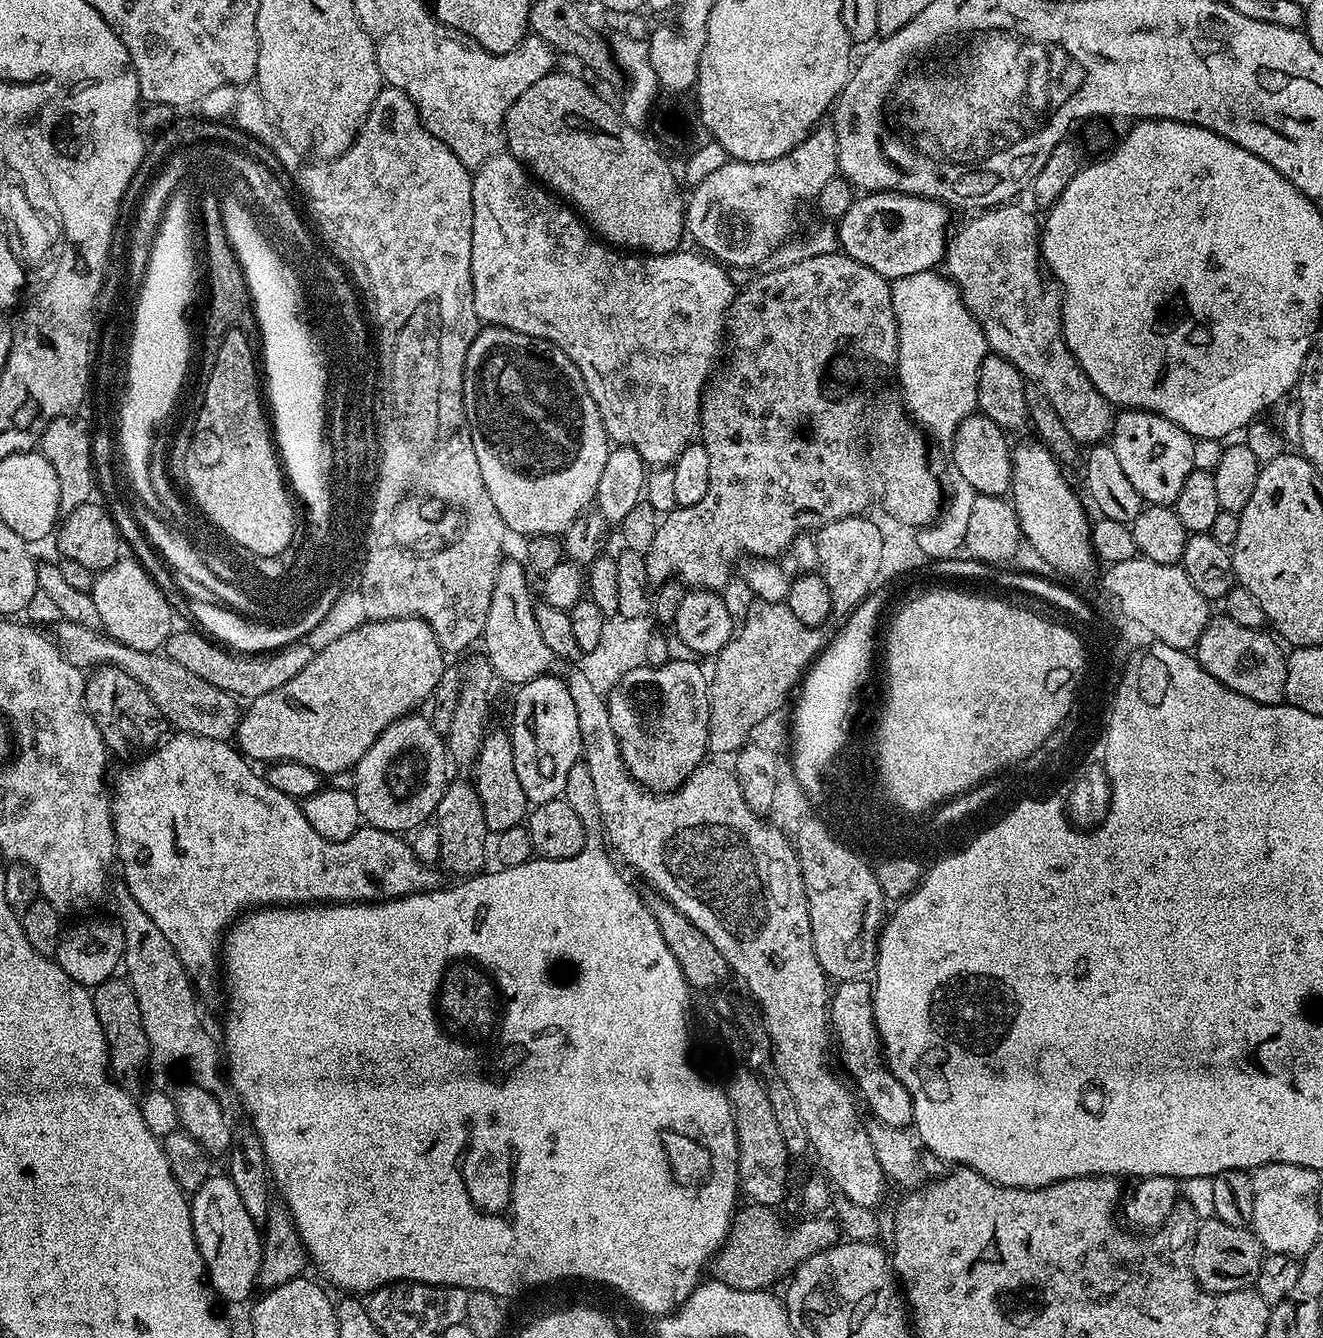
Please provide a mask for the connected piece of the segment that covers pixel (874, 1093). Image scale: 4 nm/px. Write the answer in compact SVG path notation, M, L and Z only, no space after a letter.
M867 979L839 981L830 996L828 1018L831 1035L835 1043L836 1040L840 1043L840 1060L845 1070L856 1079L855 1091L864 1095L869 1110L874 1114L872 1116L882 1124L907 1129L913 1123L912 1099L906 1086L894 1078L884 1063L872 1005L872 984Z

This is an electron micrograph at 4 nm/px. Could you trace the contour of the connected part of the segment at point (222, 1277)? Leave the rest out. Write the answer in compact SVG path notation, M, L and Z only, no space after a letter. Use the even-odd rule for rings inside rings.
M227 1174L209 1175L197 1192L191 1193L192 1225L211 1291L224 1300L244 1300L257 1287L256 1275L262 1258L261 1229L242 1204L237 1187Z

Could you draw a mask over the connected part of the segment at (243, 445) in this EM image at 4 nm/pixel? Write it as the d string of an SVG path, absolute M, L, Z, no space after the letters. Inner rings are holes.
M230 330L222 338L222 346L218 346L218 350L211 357L212 369L209 370L208 381L204 384L204 401L200 404L200 410L198 409L195 413L196 425L193 430L193 438L189 450L186 452L186 488L188 492L192 491L197 506L225 532L226 535L224 536L228 540L246 546L246 550L250 550L254 554L278 556L280 552L285 551L293 543L294 538L292 538L292 535L296 536L298 532L298 516L294 508L292 512L292 504L288 501L290 492L286 487L286 476L282 471L281 461L278 459L278 449L274 443L274 432L270 427L270 416L266 411L265 401L262 399L262 380L258 375L258 356L257 353L256 356L252 353L252 347L254 347L253 341L248 340L246 334L242 334L242 330Z

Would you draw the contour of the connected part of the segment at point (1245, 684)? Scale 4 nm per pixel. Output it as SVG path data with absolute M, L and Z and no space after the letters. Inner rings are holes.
M1213 615L1198 638L1194 655L1197 662L1215 680L1222 682L1230 690L1254 702L1278 704L1285 699L1286 652L1271 635L1268 637L1266 633L1267 631L1259 628L1238 626L1238 622L1234 622L1229 616Z

